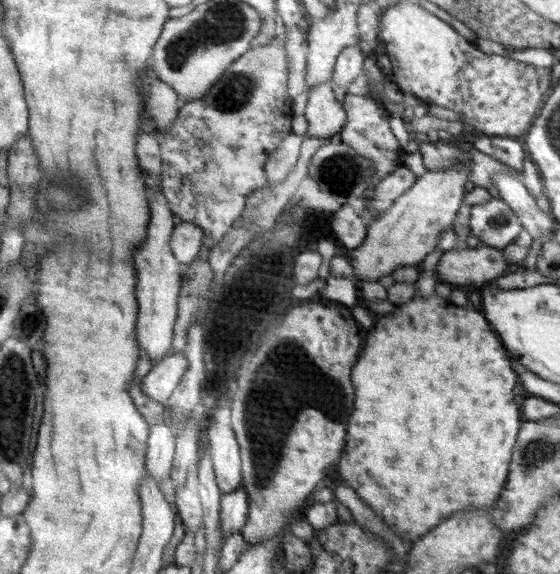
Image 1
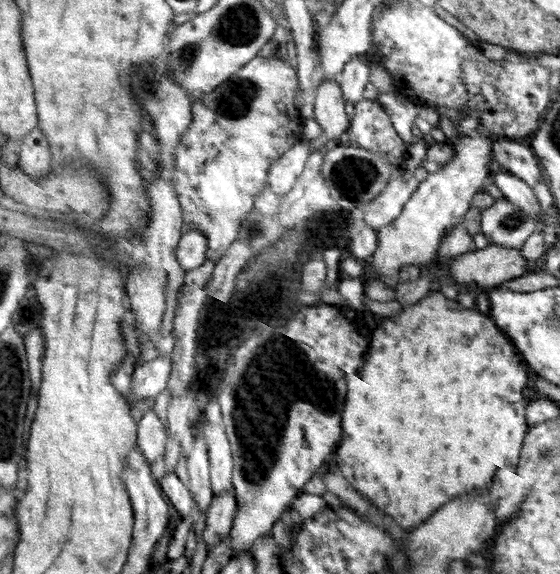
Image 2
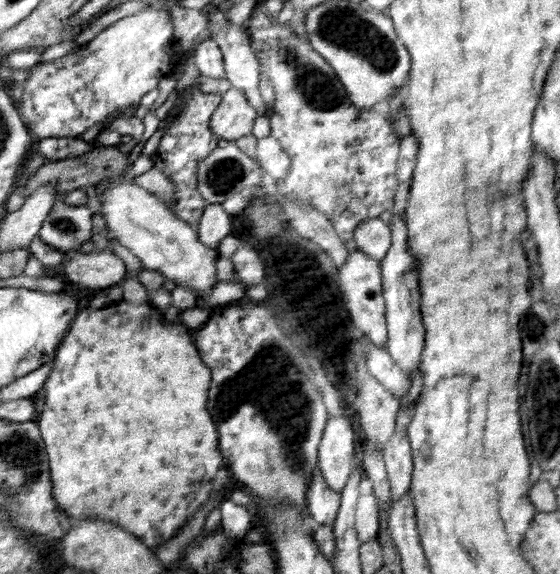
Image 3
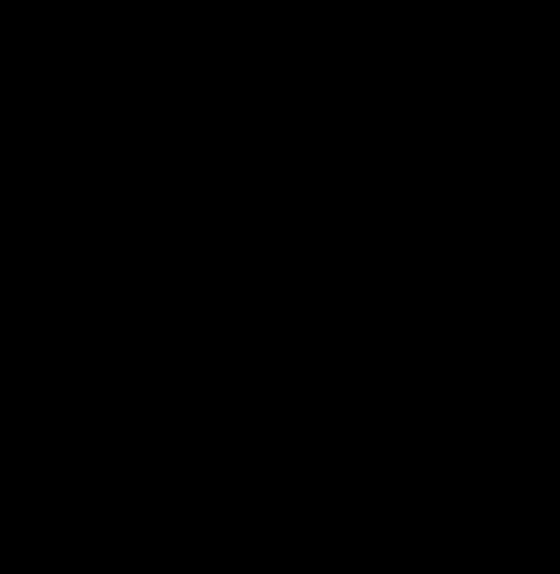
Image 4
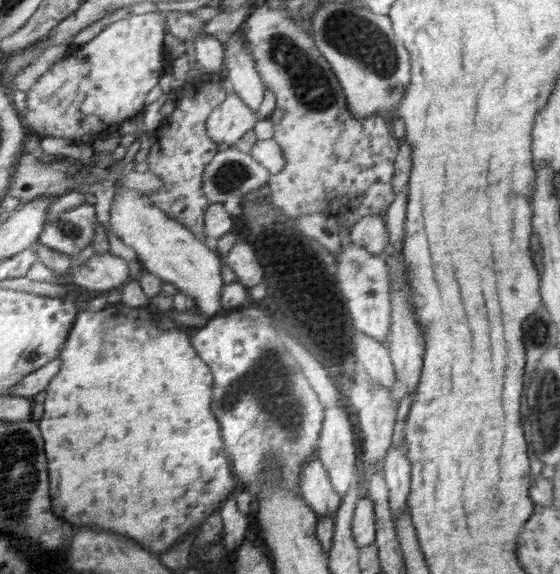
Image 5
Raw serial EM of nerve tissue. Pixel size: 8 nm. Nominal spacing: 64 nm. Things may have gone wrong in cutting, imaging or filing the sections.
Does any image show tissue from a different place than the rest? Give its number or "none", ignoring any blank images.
none

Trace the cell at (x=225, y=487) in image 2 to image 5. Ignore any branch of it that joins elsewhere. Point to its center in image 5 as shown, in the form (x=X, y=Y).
(x=336, y=450)

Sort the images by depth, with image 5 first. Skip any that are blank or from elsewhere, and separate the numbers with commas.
5, 3, 1, 2

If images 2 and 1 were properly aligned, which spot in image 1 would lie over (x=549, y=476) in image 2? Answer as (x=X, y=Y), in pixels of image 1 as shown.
(x=541, y=471)

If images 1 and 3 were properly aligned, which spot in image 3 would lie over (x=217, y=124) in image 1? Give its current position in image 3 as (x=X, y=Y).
(x=342, y=124)

